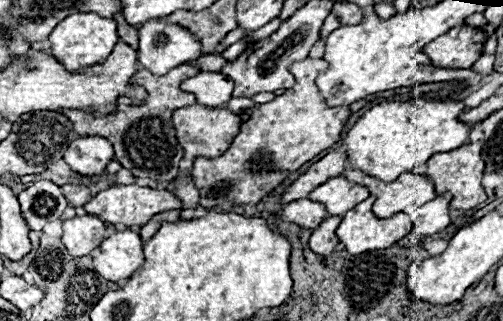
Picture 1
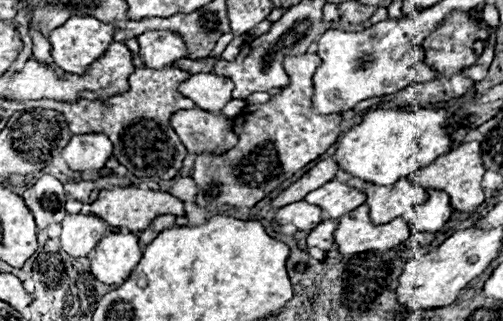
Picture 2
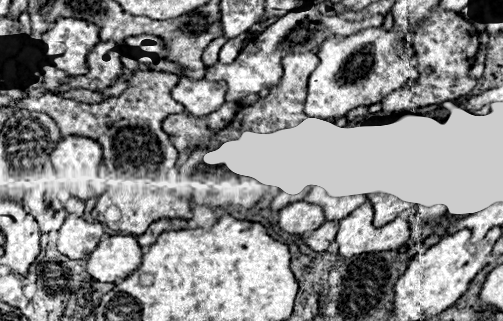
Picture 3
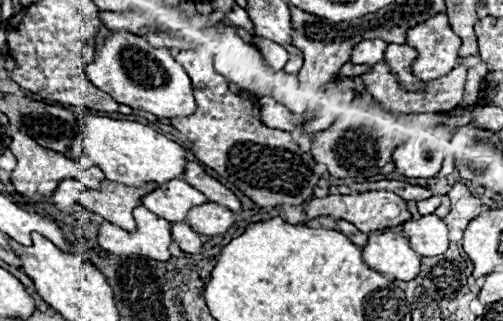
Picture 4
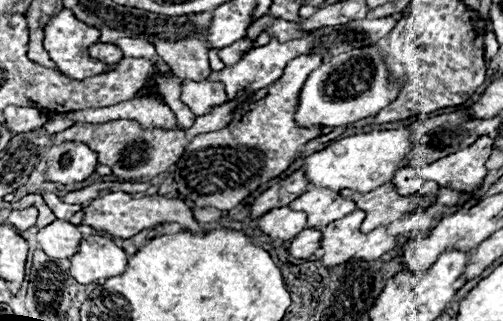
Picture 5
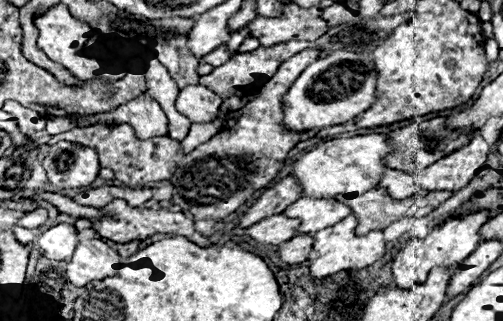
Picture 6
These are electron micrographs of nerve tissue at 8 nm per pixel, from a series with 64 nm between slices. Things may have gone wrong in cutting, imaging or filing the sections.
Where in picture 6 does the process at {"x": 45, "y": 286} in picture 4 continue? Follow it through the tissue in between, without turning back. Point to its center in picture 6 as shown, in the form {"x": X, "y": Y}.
{"x": 394, "y": 316}

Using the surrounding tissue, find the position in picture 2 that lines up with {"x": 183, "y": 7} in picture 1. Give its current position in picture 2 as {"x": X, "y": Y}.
{"x": 182, "y": 7}

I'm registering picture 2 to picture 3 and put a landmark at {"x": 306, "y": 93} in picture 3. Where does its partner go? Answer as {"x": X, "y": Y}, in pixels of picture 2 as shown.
{"x": 308, "y": 91}

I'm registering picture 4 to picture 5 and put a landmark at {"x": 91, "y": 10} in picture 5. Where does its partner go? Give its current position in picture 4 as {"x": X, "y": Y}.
{"x": 416, "y": 11}

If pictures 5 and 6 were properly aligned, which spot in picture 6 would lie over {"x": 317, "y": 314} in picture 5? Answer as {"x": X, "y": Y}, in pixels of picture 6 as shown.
{"x": 314, "y": 317}

